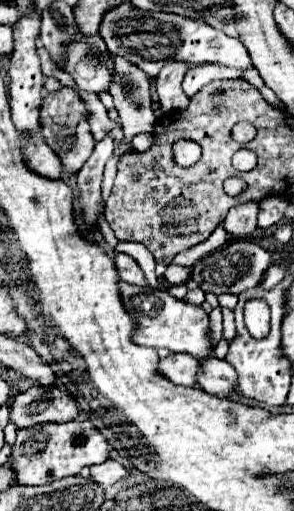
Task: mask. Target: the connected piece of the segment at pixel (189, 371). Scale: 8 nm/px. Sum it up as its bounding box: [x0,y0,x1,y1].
[159,353,201,385]

